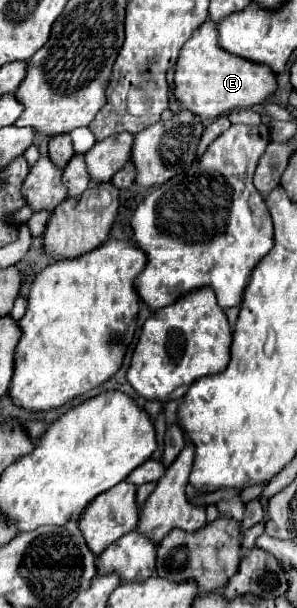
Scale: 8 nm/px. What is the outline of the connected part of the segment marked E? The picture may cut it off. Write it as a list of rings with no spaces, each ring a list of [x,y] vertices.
[[[212,19],[202,23],[202,27],[198,27],[198,31],[194,31],[194,35],[182,47],[174,71],[174,83],[176,101],[202,119],[212,119],[226,111],[248,109],[252,105],[266,103],[278,87],[276,73],[268,65],[230,55],[220,47],[218,29]]]

